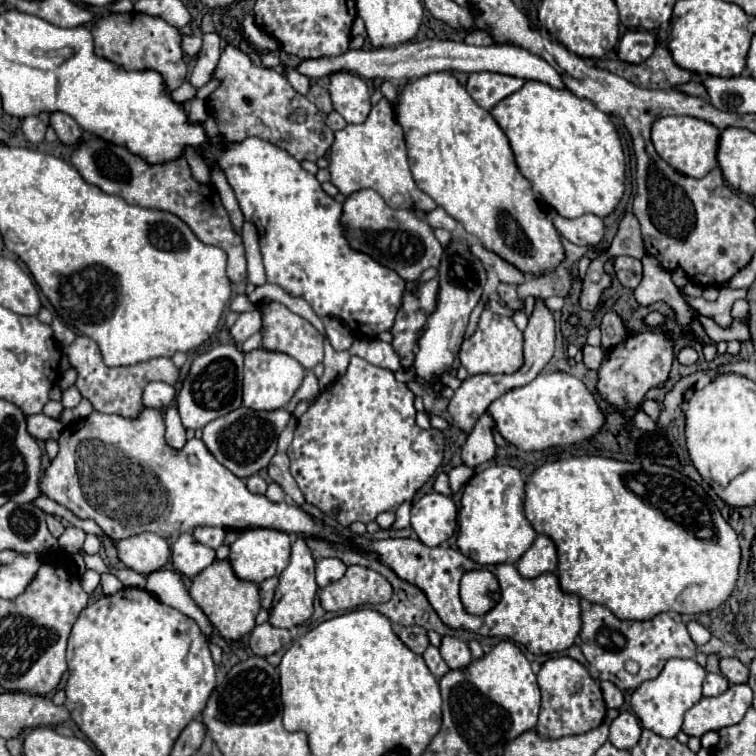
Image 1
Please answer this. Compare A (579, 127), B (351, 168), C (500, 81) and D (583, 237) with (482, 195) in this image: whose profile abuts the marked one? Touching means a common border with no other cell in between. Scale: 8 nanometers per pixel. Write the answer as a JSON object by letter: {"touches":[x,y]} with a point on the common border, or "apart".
{"A":{"touches":[514,156]},"B":{"touches":[408,159]},"C":{"touches":[473,99]},"D":{"touches":[555,228]}}

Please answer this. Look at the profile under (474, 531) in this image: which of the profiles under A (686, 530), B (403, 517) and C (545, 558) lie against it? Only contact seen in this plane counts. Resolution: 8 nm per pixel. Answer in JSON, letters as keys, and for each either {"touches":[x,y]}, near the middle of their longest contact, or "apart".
{"A":{"touches":[523,508]},"B":"apart","C":{"touches":[527,549]}}

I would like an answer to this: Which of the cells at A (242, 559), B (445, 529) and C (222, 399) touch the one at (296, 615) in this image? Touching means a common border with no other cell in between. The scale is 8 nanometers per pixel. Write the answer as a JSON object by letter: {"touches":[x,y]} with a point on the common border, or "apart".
{"A":{"touches":[288,560]},"B":"apart","C":"apart"}

